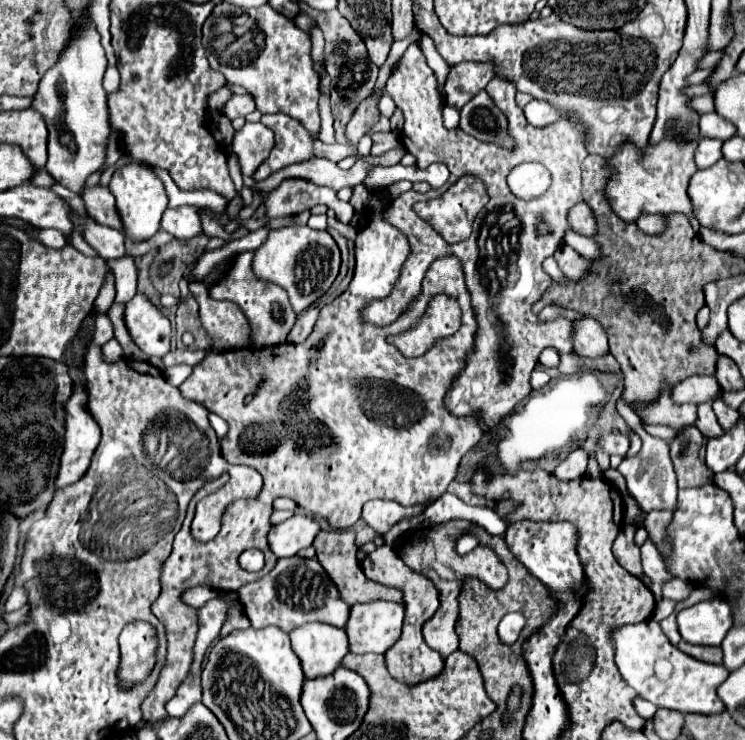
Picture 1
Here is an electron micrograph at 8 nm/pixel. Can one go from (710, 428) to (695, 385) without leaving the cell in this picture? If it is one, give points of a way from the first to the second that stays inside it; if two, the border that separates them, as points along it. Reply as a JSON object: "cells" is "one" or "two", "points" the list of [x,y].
{"cells":"two","points":[[697,405],[704,403],[705,401],[711,400],[721,390],[721,388]]}

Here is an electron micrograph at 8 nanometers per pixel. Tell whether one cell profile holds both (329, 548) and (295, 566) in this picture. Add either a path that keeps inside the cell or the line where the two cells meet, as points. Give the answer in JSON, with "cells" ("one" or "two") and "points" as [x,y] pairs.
{"cells":"two","points":[[315,557],[322,565],[322,568],[328,573],[336,588],[338,588],[342,600],[351,607]]}

